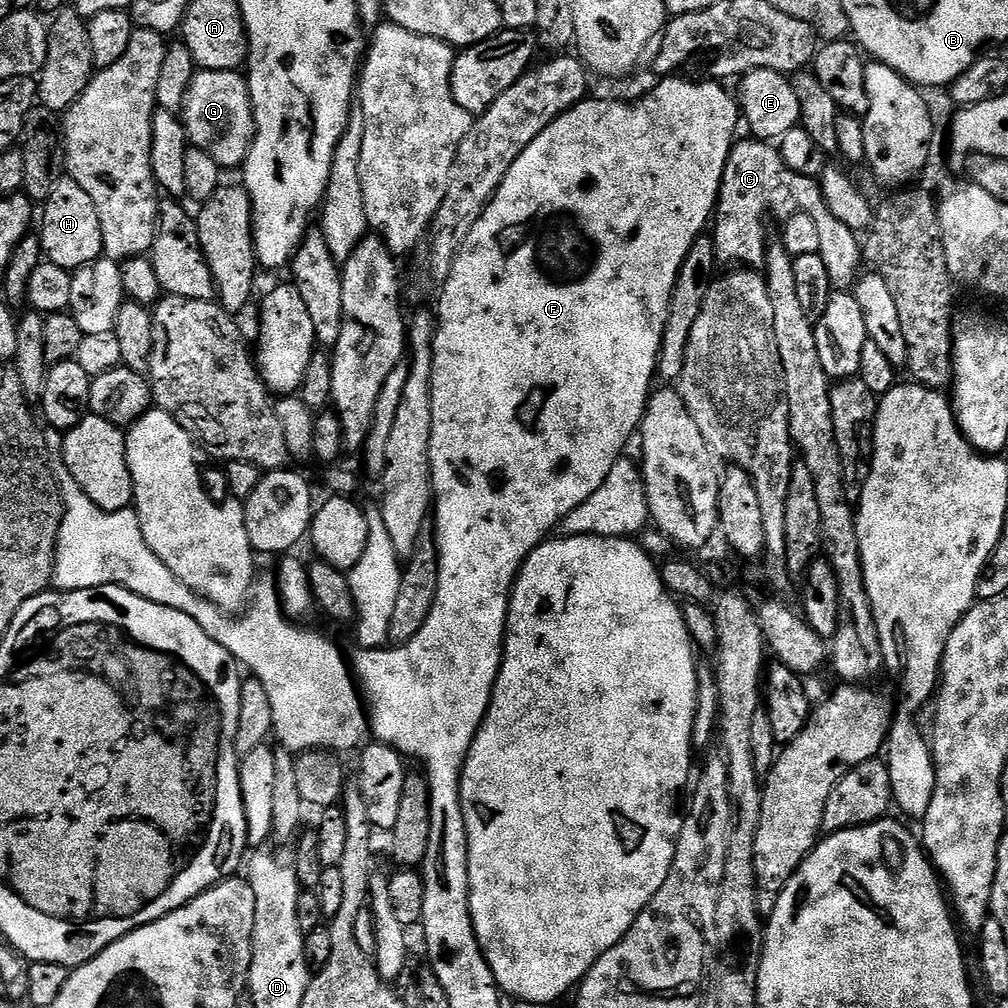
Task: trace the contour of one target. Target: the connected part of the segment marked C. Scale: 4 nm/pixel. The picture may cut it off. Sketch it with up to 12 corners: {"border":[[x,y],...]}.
{"border":[[737,139],[710,235],[721,265],[760,266],[760,207],[818,224],[836,290],[861,275],[862,240],[775,143]]}

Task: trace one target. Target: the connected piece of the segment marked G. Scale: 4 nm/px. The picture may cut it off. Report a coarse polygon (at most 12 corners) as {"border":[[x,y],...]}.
{"border":[[197,71],[182,121],[191,147],[239,169],[256,137],[247,79]]}

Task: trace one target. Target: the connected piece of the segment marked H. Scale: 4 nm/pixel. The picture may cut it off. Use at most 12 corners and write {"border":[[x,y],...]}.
{"border":[[61,178],[38,229],[47,263],[75,270],[104,256],[90,194]]}

